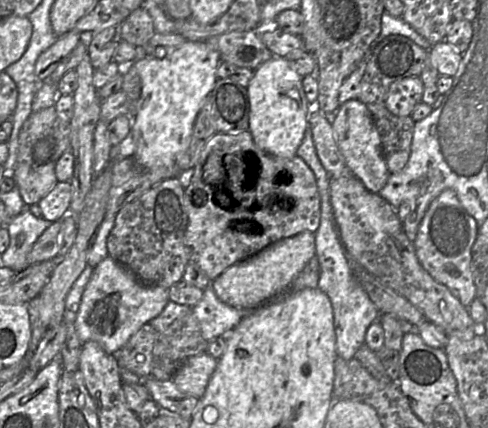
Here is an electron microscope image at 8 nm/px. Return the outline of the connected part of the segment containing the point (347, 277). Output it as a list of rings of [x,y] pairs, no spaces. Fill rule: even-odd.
[[[309,125],[298,147],[297,156],[313,171],[317,182],[320,195],[320,224],[315,233],[316,256],[320,266],[318,288],[329,297],[333,307],[337,355],[348,361],[355,358],[356,352],[365,343],[368,327],[378,320],[381,314],[355,277],[354,267],[340,242],[330,204],[330,176],[317,156]]]

